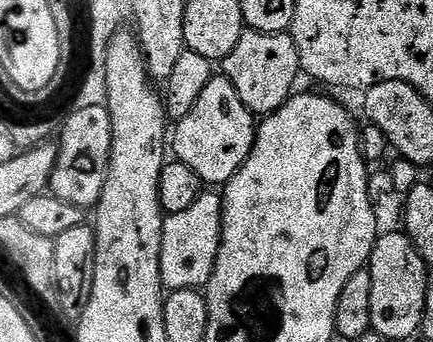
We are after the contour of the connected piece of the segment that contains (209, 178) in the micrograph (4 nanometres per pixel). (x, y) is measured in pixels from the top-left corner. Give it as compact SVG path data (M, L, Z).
M213 76L200 93L191 112L176 123L177 131L171 134L171 150L176 161L187 164L201 177L202 183L213 188L224 187L239 172L249 158L253 141L257 138L258 119L249 111L247 104L239 100L235 86L223 76Z

